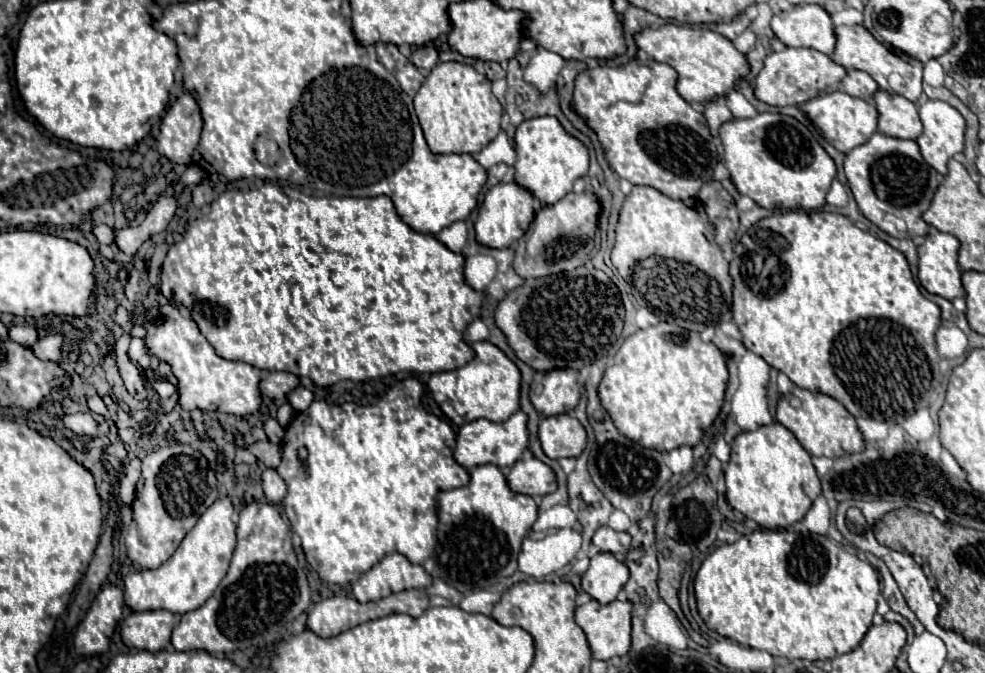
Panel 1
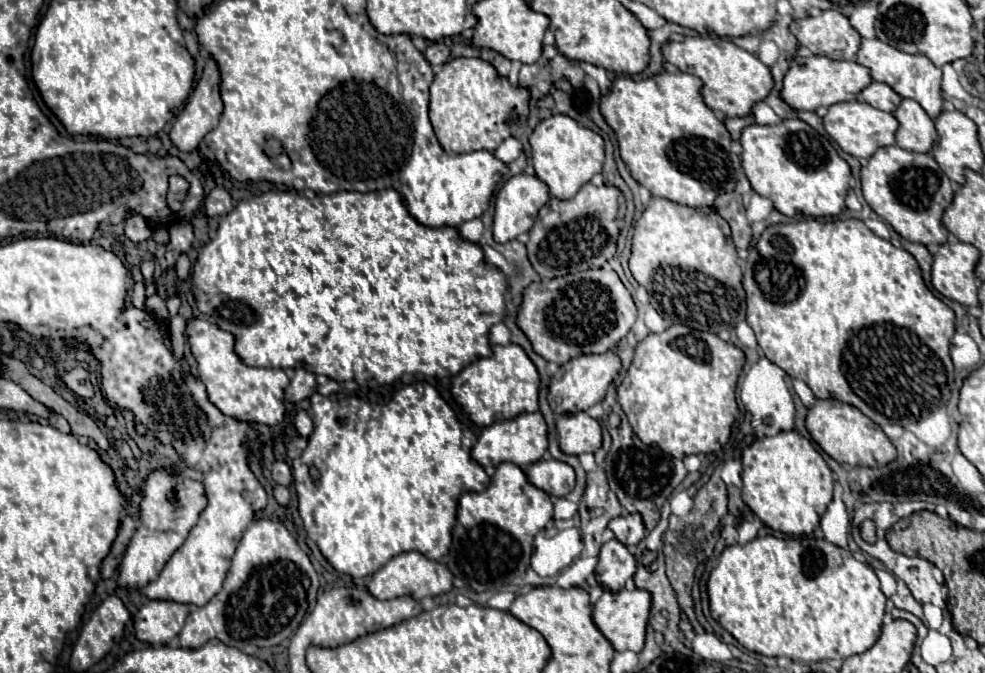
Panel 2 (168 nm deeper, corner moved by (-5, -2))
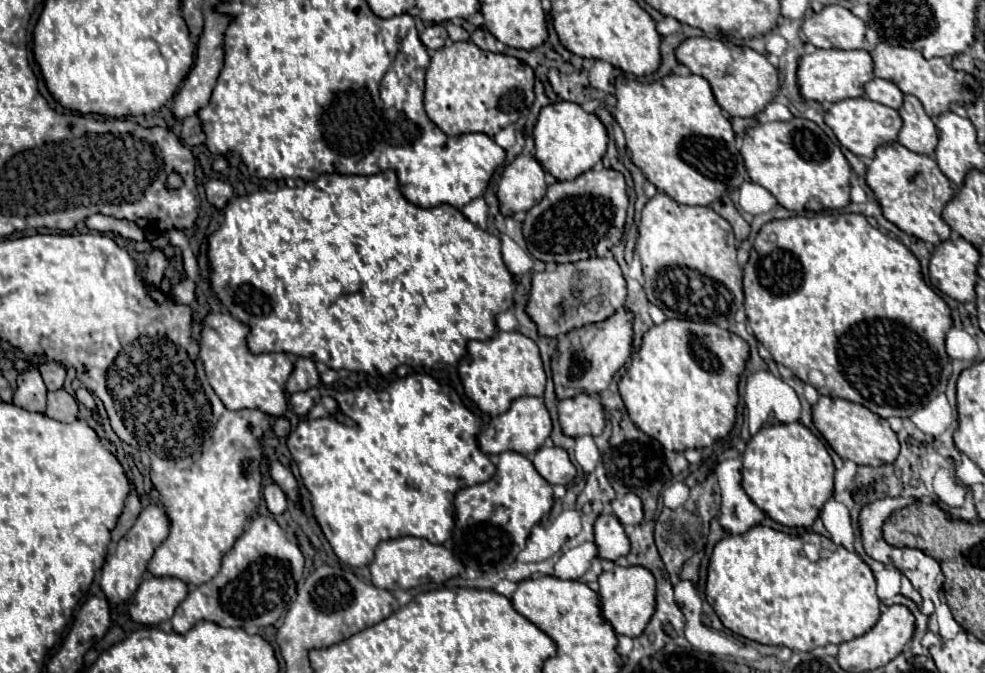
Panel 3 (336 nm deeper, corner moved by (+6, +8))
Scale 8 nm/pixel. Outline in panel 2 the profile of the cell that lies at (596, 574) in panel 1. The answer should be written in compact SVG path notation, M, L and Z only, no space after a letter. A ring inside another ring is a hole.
M616 538L602 544L600 556L596 566L596 580L606 584L612 592L622 590L624 582L634 576L636 572L636 558L630 550Z

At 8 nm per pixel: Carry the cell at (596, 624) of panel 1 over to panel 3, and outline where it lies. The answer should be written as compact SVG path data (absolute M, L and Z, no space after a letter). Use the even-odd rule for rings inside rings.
M615 566L613 572L599 576L599 606L601 616L613 626L617 634L637 638L645 630L647 622L655 612L655 578L647 568L641 566Z

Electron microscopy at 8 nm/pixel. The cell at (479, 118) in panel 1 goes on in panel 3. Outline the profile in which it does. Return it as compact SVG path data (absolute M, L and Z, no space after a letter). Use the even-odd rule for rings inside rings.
M451 42L431 56L425 76L425 110L447 136L481 132L495 136L501 128L515 124L533 104L533 70L517 58L483 52L473 42Z

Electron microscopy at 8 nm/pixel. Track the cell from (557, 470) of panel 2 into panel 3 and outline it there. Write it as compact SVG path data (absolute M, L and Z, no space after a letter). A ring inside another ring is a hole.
M543 446L535 452L531 462L549 484L569 484L575 478L575 466L563 448Z

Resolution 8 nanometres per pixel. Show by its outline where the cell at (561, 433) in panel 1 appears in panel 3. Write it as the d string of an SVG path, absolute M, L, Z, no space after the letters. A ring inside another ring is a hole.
M587 394L561 400L557 404L557 410L559 410L559 424L565 436L571 438L579 438L585 434L599 436L605 428L605 416L599 400Z

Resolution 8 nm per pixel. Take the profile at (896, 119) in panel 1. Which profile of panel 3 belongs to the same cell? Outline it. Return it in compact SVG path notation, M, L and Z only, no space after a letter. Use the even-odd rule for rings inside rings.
M905 94L899 116L903 120L903 126L899 130L897 142L913 152L931 156L937 146L937 130L933 120L925 114L921 102L915 96Z

